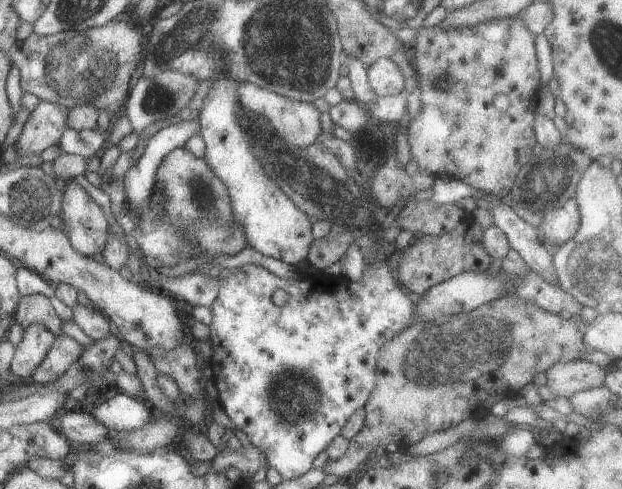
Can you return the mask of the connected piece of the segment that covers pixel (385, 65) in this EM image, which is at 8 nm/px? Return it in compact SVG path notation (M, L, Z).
M379 58L366 67L366 70L369 86L373 88L377 97L393 96L404 90L404 78L391 59Z

